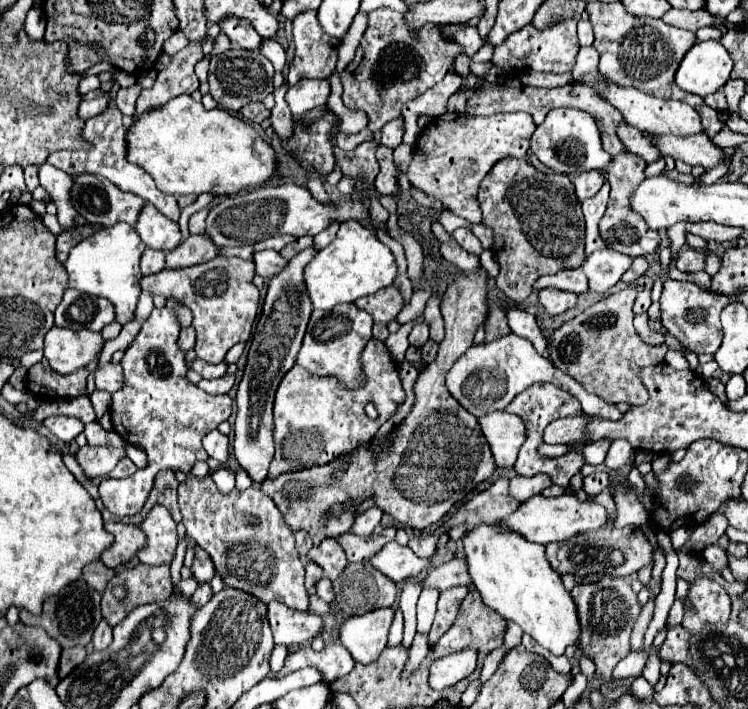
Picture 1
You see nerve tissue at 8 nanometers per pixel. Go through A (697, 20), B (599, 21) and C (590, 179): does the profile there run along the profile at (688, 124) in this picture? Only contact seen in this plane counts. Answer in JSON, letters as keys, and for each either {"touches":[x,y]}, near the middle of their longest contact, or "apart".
{"A":"apart","B":{"touches":[658,97]},"C":"apart"}

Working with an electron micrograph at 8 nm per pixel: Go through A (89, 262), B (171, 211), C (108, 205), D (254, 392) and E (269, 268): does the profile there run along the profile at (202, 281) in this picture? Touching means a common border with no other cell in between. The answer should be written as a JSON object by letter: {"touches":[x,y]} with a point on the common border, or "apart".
{"A":{"touches":[139,283]},"B":"apart","C":"apart","D":{"touches":[255,321]},"E":{"touches":[254,266]}}

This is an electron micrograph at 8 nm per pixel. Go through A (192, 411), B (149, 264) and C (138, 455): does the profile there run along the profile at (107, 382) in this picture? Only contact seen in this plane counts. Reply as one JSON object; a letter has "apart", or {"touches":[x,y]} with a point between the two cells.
{"A":{"touches":[123,379]},"B":"apart","C":"apart"}

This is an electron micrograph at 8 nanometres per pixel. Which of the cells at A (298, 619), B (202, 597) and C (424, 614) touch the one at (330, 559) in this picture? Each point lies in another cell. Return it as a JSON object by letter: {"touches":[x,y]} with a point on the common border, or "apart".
{"A":"apart","B":"apart","C":"apart"}

